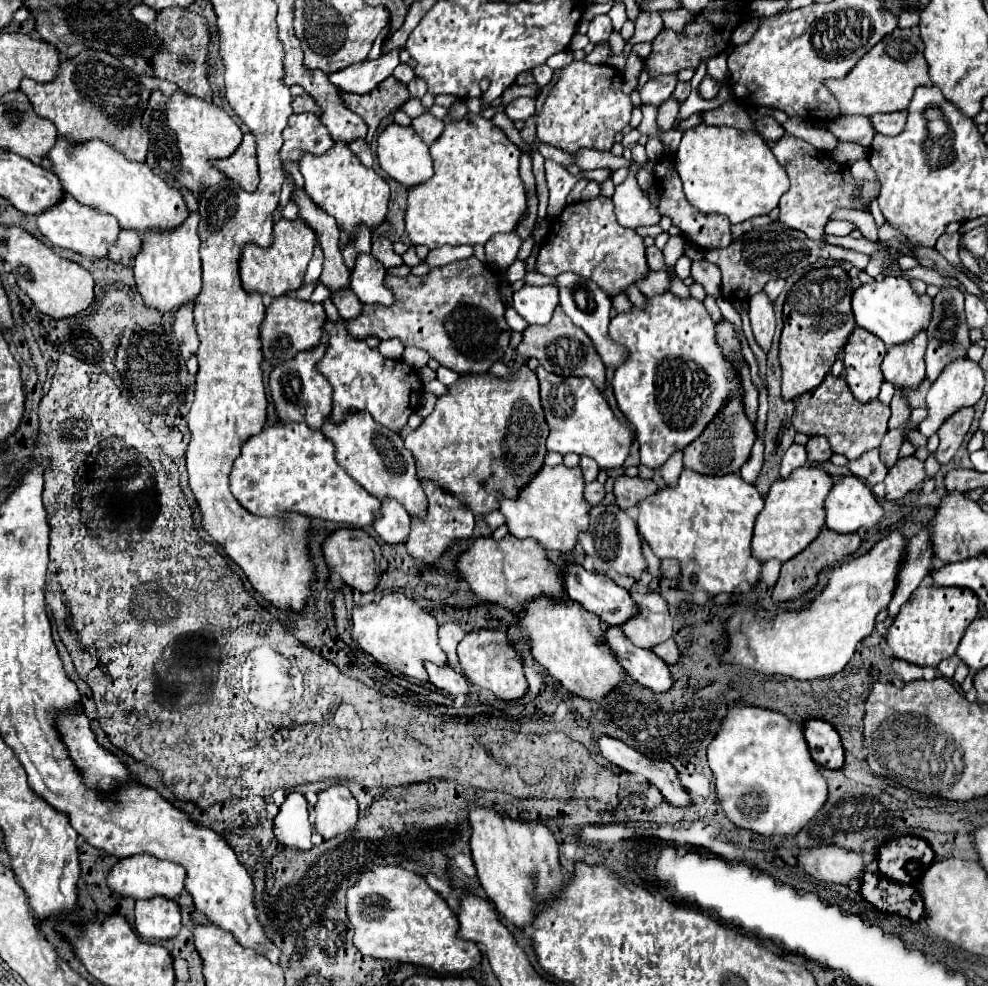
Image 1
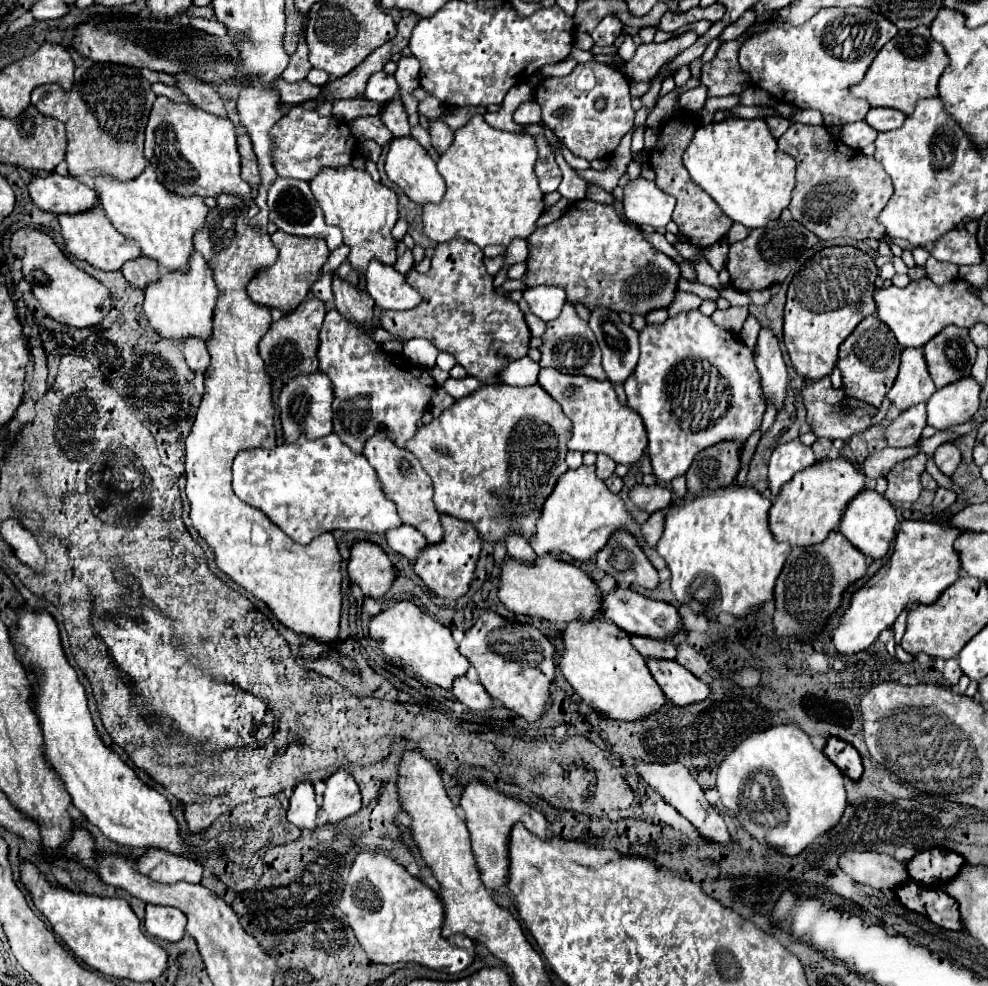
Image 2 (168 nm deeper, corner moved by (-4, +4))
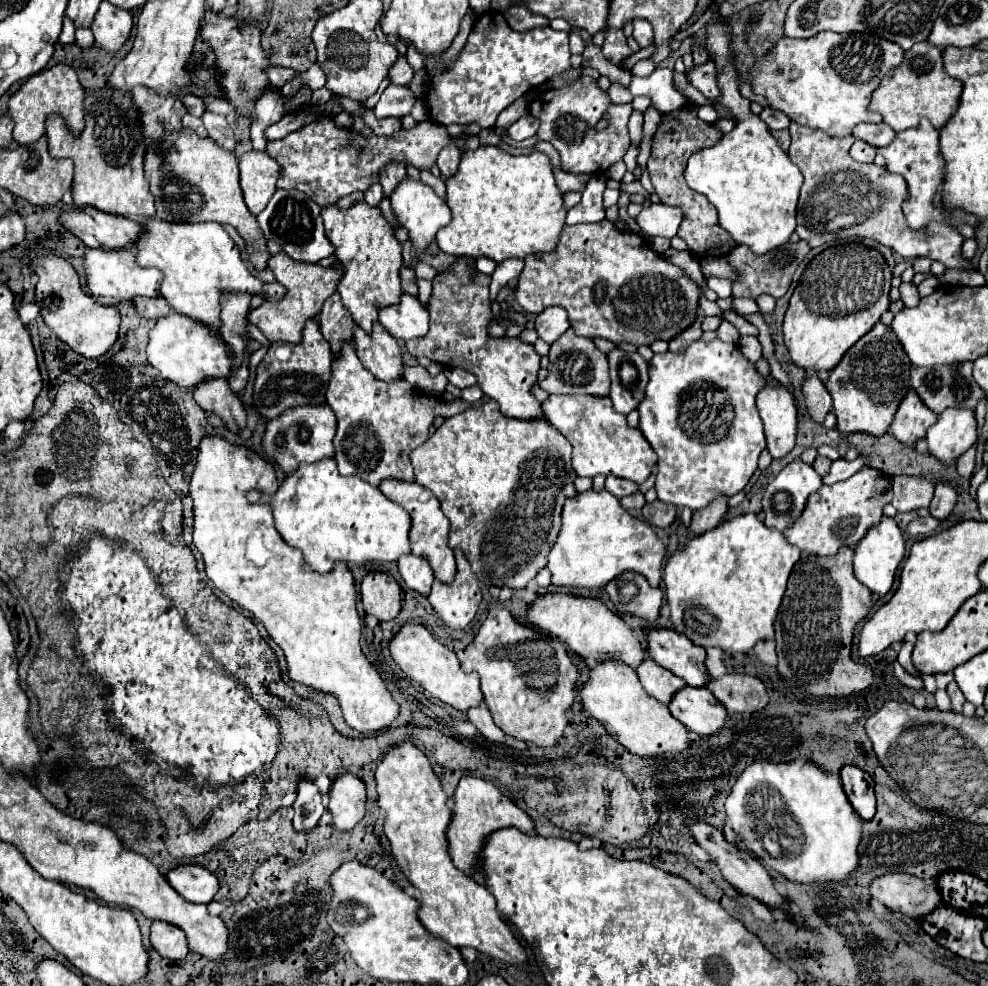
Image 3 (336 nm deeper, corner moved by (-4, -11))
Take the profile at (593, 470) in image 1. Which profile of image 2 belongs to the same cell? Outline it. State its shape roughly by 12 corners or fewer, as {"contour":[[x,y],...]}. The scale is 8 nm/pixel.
{"contour":[[598,454],[596,474],[606,480],[614,474],[616,462]]}

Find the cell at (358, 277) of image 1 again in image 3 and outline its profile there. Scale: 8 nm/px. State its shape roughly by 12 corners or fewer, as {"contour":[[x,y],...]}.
{"contour":[[412,295],[380,307],[378,321],[402,341],[428,333],[428,309]]}

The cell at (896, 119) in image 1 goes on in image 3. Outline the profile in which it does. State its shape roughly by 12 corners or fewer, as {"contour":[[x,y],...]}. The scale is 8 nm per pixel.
{"contour":[[860,123],[854,137],[874,147],[892,143],[896,133],[886,123]]}

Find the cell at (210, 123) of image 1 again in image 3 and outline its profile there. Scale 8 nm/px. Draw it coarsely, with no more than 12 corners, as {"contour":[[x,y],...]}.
{"contour":[[192,129],[150,143],[156,217],[218,221],[270,257],[238,183],[238,159]]}

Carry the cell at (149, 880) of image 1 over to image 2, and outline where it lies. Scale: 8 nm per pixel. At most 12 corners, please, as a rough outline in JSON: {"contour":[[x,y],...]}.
{"contour":[[156,848],[138,858],[138,870],[152,880],[196,884],[200,862]]}

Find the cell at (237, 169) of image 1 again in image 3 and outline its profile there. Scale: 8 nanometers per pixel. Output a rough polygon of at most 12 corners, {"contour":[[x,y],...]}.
{"contour":[[264,151],[240,157],[240,185],[252,215],[266,207],[280,165]]}

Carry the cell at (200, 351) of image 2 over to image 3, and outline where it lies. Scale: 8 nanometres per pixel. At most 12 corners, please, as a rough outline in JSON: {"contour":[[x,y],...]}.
{"contour":[[226,377],[206,379],[192,395],[220,415],[232,431],[246,425],[246,411]]}

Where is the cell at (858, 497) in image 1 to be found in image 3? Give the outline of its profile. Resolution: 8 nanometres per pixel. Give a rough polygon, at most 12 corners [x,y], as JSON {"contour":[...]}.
{"contour":[[882,517],[854,547],[854,573],[878,595],[904,559],[902,531]]}

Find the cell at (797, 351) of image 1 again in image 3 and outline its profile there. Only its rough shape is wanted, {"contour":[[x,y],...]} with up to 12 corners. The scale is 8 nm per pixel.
{"contour":[[864,245],[804,269],[784,345],[832,371],[888,311],[892,271]]}

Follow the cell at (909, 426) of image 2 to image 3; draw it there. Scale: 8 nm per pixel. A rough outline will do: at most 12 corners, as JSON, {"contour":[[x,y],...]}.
{"contour":[[868,455],[854,461],[836,459],[824,483],[848,479],[870,463]]}

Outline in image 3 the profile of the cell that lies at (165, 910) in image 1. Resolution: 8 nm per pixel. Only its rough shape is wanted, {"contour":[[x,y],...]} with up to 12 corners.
{"contour":[[152,923],[150,943],[166,959],[184,959],[184,931]]}

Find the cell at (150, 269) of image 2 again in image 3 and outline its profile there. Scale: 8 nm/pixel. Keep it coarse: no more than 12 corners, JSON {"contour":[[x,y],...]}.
{"contour":[[134,297],[132,303],[146,319],[170,313],[158,297]]}

